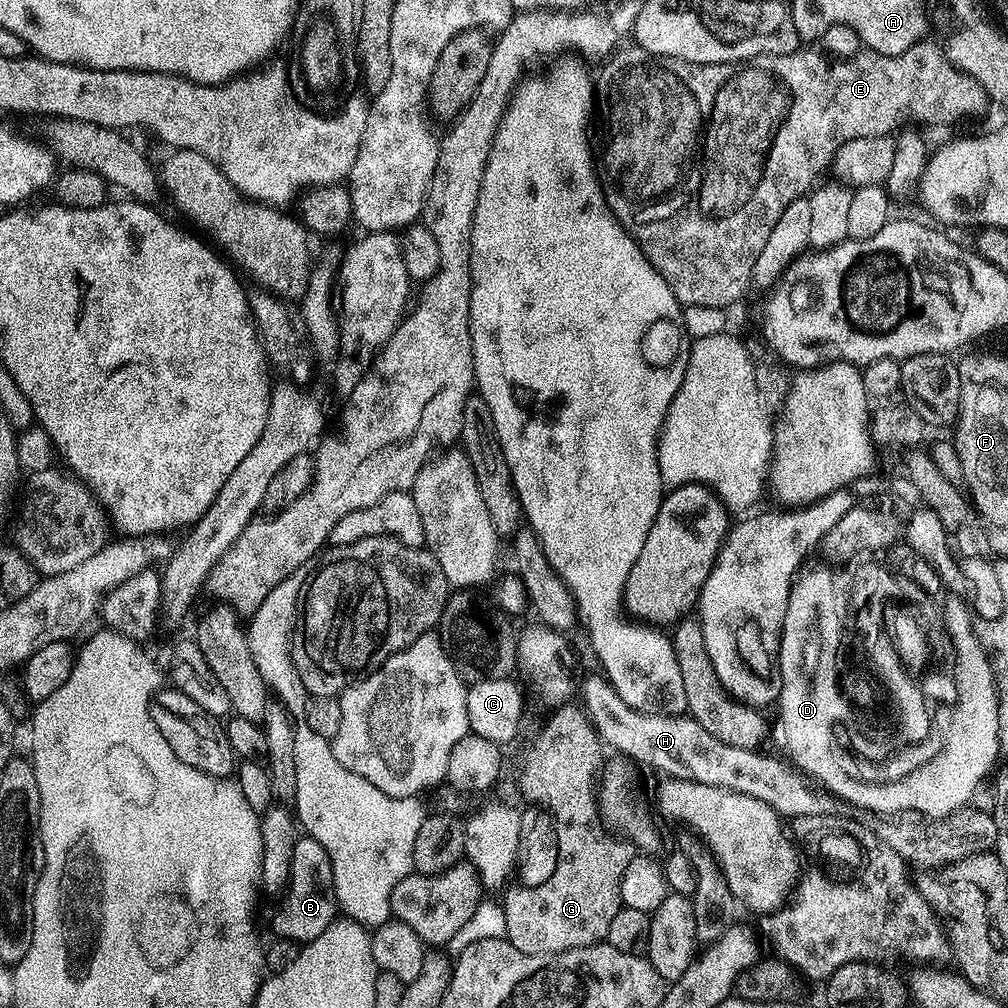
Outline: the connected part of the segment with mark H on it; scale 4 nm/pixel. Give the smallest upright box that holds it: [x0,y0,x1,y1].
[578,675,837,818]

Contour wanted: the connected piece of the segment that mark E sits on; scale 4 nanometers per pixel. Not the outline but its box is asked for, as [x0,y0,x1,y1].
[728,41,990,242]

